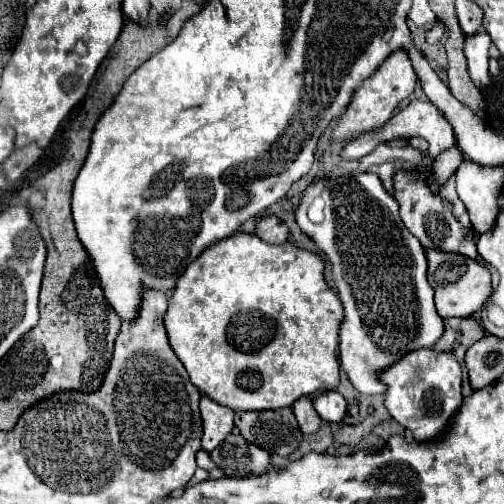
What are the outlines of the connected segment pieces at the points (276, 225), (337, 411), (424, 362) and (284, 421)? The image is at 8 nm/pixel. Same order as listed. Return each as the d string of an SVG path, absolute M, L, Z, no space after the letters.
M265 216L257 222L255 234L269 244L285 244L289 238L289 228L277 216Z
M337 390L323 392L315 398L315 410L325 422L343 422L347 414L347 402L341 402L341 394Z
M435 348L413 350L399 362L383 370L379 380L387 386L385 408L399 424L409 428L419 442L439 438L447 430L447 422L463 402L461 366L455 360L453 352L437 352Z
M291 408L237 412L235 426L241 430L241 436L247 442L261 446L269 454L289 456L299 448L303 440L303 434Z

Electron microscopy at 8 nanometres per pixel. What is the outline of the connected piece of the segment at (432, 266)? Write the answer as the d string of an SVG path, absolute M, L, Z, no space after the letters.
M427 250L429 270L427 278L435 290L435 304L441 318L465 318L483 308L491 296L491 272L479 260L463 258L461 254L447 254L443 250Z

